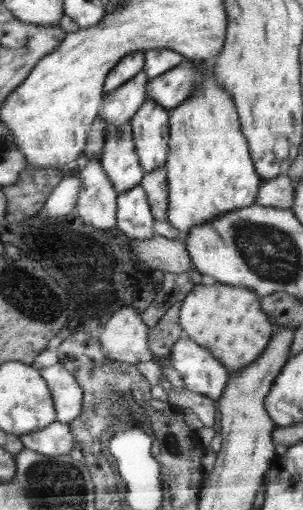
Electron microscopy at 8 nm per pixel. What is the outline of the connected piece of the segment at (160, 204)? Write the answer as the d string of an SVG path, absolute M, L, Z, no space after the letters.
M161 168L145 174L141 182L153 216L159 222L167 222L170 208L169 176Z

